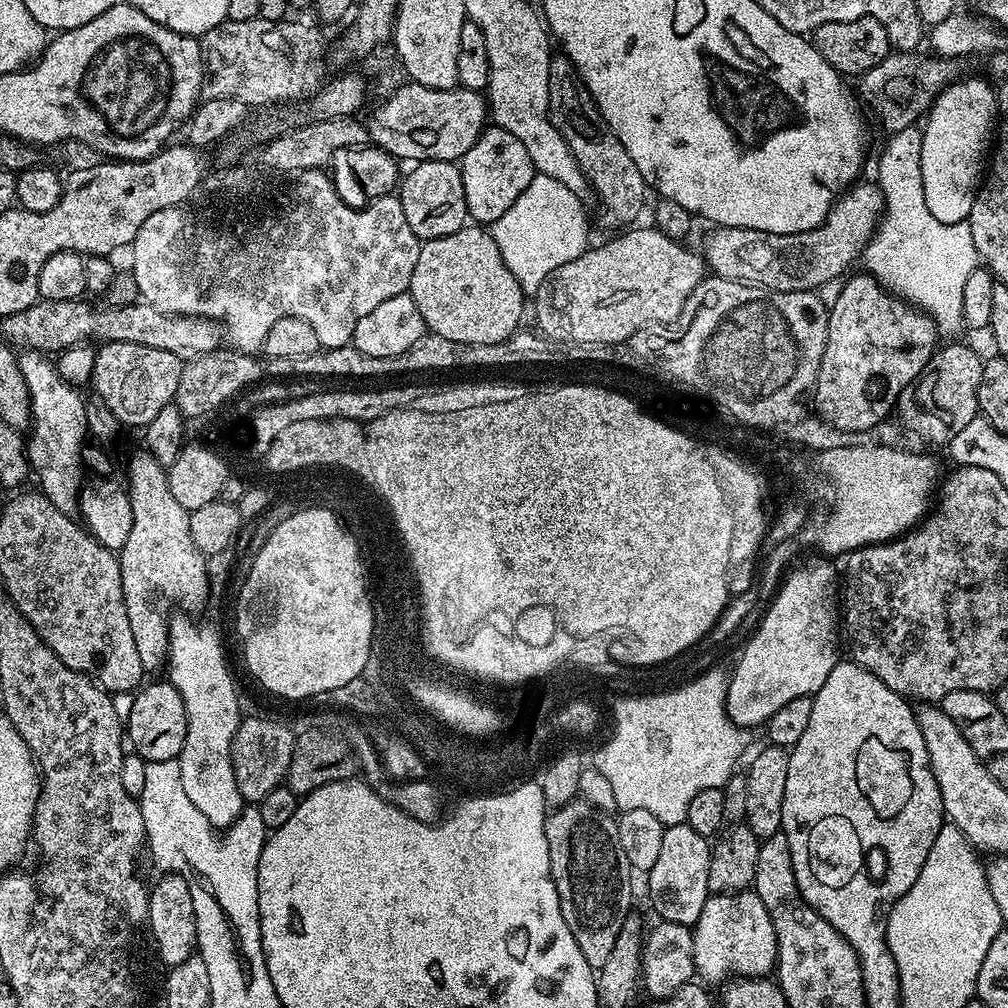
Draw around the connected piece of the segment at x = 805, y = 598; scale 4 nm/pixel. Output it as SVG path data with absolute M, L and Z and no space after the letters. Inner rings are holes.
M820 562L824 564L804 564L783 577L778 591L772 596L768 605L768 613L760 620L756 633L748 640L740 661L736 664L732 676L727 677L728 693L724 709L732 722L739 728L753 730L758 724L767 725L769 718L786 702L793 698L803 696L815 696L817 690L830 678L830 670L838 662L836 656L836 643L841 643L842 636L838 631L838 568L832 562Z

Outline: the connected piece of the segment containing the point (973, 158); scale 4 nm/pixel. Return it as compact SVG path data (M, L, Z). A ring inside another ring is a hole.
M958 79L938 94L926 113L927 120L928 125L922 128L922 190L926 210L930 210L938 222L962 222L967 220L974 206L974 198L986 172L986 157L994 144L994 129L998 124L997 89L984 80Z

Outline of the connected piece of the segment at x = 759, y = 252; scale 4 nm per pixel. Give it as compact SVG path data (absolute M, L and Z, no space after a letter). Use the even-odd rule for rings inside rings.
M857 182L843 193L833 204L825 218L814 230L806 230L798 234L770 234L766 230L750 230L749 228L711 229L712 233L704 240L702 255L711 275L721 276L723 280L737 280L739 284L752 284L756 288L765 288L771 292L816 292L823 284L836 280L852 263L859 261L864 255L864 247L872 240L872 235L880 225L884 212L884 195L879 183L864 184Z

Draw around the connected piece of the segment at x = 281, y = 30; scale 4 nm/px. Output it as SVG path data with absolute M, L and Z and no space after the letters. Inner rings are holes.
M293 18L283 20L229 20L199 37L200 59L206 65L204 100L234 98L249 106L303 102L322 87L324 76L324 36L314 25L299 24Z

